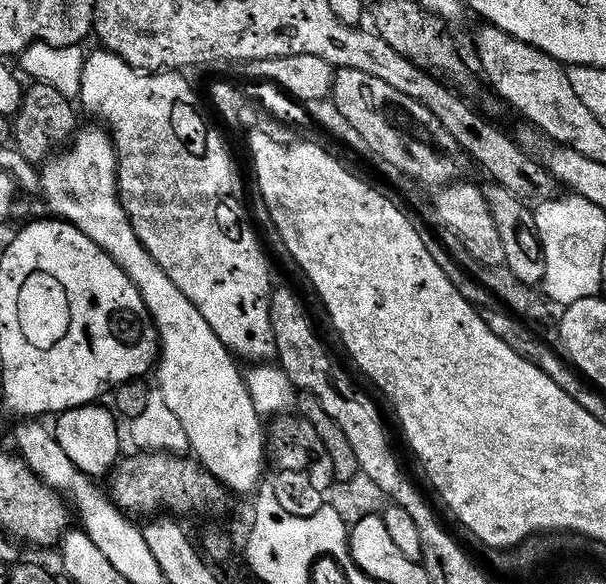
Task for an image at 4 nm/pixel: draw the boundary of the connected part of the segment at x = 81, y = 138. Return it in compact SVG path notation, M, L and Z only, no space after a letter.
M102 125L76 129L69 144L38 167L39 190L52 215L73 225L97 244L133 280L159 333L159 356L153 375L169 409L185 428L190 453L203 463L228 491L250 495L259 486L265 462L265 422L255 411L244 371L225 344L205 324L205 316L169 280L141 244L119 199L115 145Z

